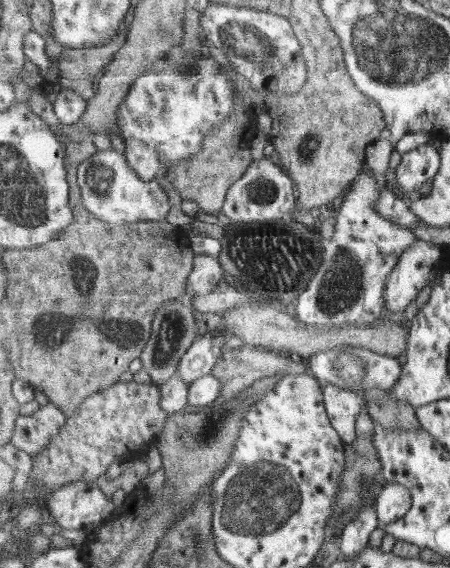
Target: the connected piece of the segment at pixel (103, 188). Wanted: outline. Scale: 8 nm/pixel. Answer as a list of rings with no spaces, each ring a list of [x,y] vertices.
[[[105,149],[85,159],[78,169],[78,182],[85,206],[101,220],[119,228],[144,222],[165,221],[171,204],[167,192],[156,181],[145,181],[128,164],[126,153]]]

